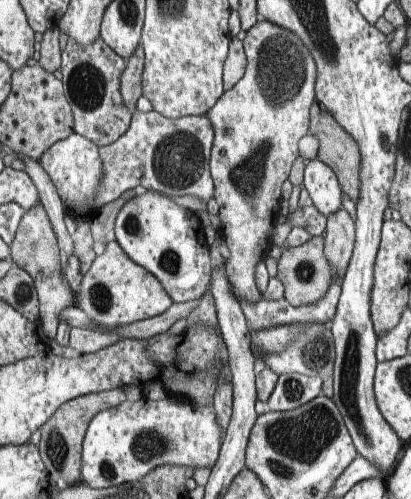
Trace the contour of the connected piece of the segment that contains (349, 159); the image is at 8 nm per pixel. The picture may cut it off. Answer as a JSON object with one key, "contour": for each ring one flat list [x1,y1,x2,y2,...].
{"contour":[[320,102,314,103,310,111,312,118,310,121,310,133,318,139,320,146,318,147,317,158,324,163,329,164,336,172,338,183,341,184,341,192,347,195,350,207,353,207,358,201,360,194,360,179,361,179,361,157,358,143,354,141,352,135,348,135,342,126,326,109,325,105]]}

